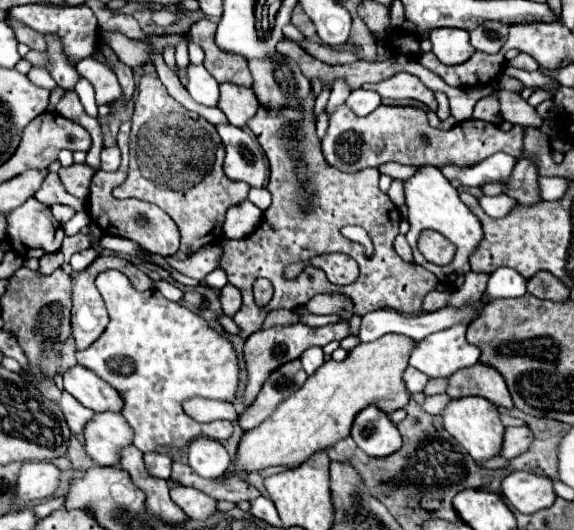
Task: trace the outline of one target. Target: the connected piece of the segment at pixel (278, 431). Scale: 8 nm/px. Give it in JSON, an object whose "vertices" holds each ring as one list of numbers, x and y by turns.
{"vertices":[[388,333,372,343,356,345,348,351,344,361,326,361,298,391,278,405,272,417,268,417,260,427,244,431,236,459,224,475,244,475,274,465,298,467,312,453,334,447,340,439,348,437,356,411,368,403,376,403,382,411,390,413,394,423,400,423,406,417,406,409,400,407,406,407,410,399,402,377,408,367,408,357,416,345,418,341,406,335]]}

